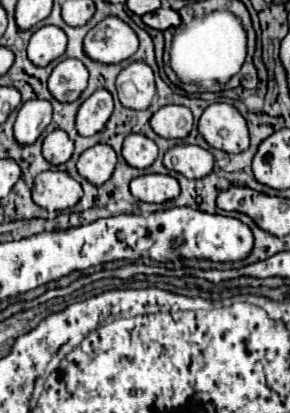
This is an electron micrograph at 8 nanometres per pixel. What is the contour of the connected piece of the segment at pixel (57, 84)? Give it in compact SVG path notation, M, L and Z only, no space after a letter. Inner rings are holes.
M80 59L60 61L48 79L48 89L62 103L76 101L80 93L86 89L86 85L88 85L88 69Z

